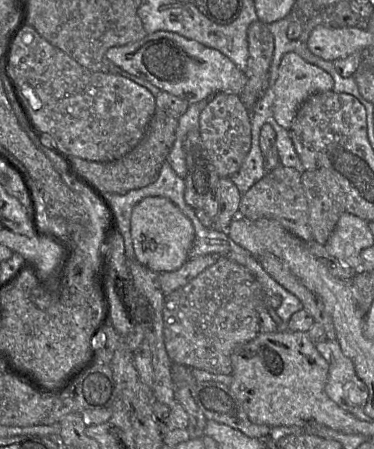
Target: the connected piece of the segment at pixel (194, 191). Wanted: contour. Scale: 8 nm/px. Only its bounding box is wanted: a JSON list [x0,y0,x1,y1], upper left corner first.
[183,130,220,219]

